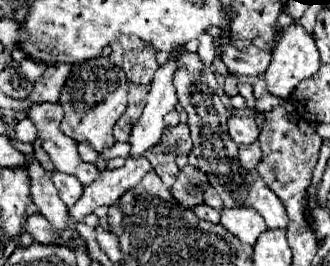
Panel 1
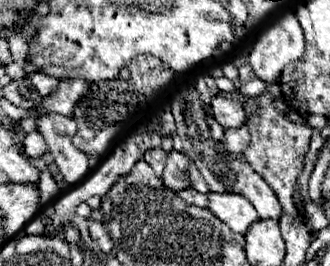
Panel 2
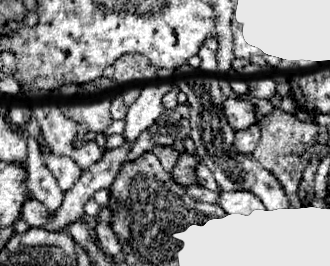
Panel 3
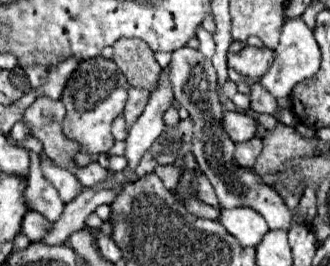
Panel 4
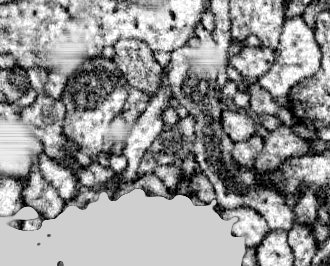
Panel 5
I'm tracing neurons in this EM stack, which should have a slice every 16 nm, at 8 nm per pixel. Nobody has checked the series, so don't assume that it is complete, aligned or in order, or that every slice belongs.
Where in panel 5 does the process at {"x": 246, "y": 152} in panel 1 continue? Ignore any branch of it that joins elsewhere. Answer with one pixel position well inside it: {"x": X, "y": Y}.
{"x": 247, "y": 152}

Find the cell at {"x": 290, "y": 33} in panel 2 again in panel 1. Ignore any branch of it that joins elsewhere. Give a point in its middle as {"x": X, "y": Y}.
{"x": 296, "y": 58}

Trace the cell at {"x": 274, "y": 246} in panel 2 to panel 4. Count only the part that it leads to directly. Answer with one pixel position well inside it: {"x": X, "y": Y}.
{"x": 275, "y": 255}

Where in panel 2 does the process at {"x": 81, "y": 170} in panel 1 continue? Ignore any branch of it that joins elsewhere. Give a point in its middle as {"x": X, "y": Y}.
{"x": 74, "y": 165}

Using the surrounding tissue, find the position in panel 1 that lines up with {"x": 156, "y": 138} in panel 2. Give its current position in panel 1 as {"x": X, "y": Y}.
{"x": 171, "y": 156}

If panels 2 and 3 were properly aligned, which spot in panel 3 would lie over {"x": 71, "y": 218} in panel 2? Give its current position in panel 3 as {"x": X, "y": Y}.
{"x": 78, "y": 216}

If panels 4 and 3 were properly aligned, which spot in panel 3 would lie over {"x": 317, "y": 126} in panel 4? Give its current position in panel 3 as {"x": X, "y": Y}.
{"x": 316, "y": 113}

